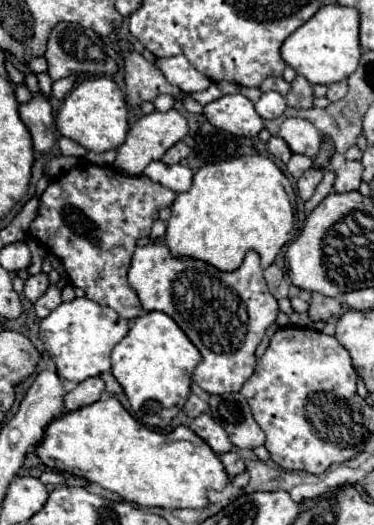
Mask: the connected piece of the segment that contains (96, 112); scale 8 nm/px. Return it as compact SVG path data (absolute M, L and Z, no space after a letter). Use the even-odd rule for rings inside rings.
M89 77L81 81L63 101L57 113L57 129L63 137L77 141L89 151L109 151L119 149L125 143L129 129L129 115L123 91L109 77Z

